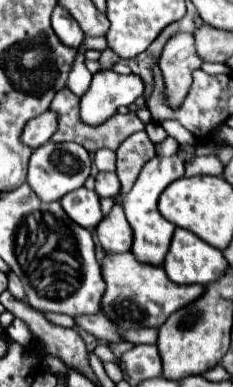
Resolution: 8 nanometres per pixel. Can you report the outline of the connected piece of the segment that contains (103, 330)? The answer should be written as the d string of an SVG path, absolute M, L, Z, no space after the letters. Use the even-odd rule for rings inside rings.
M95 313L95 315L77 315L73 317L75 325L81 327L83 331L95 335L97 339L105 339L109 343L119 343L119 329L115 327L115 323L111 323L103 313Z

